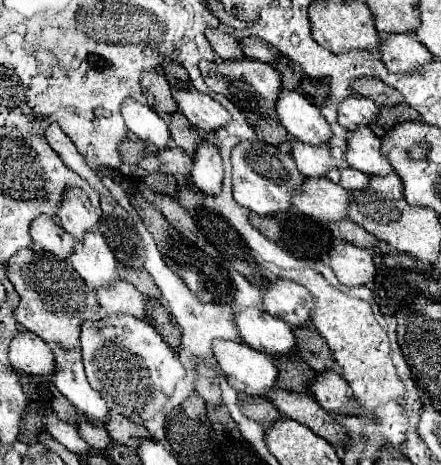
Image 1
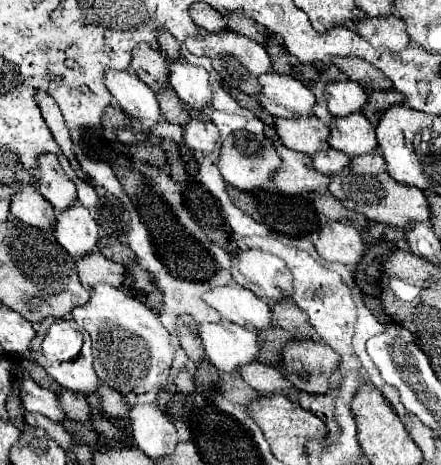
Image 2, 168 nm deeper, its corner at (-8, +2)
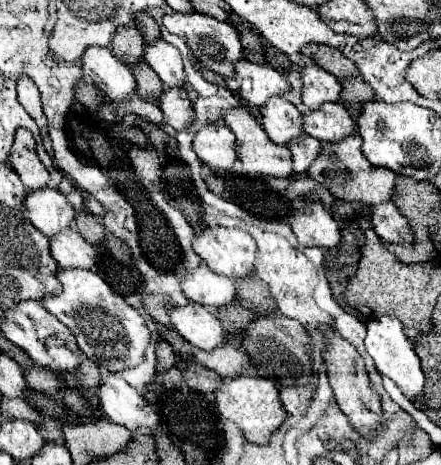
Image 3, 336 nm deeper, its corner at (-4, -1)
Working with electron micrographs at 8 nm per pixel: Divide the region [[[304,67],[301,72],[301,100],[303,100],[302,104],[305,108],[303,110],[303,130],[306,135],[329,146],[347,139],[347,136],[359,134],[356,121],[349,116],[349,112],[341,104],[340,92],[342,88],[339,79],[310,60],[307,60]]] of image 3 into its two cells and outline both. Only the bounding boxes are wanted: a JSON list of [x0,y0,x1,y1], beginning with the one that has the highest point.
[[301,60,341,110],[303,101,359,146]]

